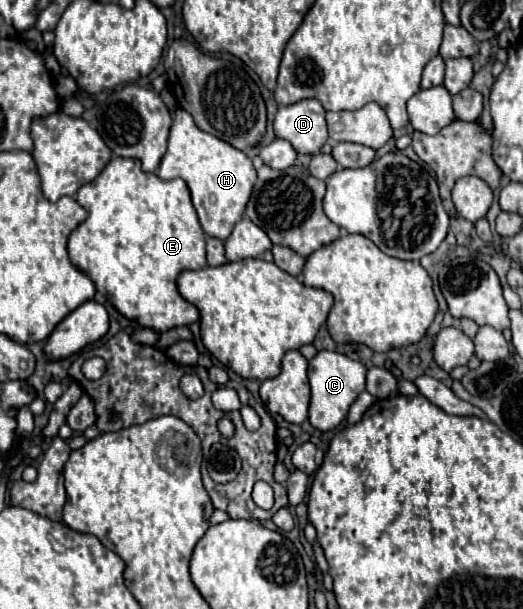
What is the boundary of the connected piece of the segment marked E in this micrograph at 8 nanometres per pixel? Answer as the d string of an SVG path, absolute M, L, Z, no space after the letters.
M111 158L105 170L89 184L83 184L75 200L87 210L87 220L81 222L69 236L69 260L87 274L97 288L105 288L119 314L137 320L143 328L167 332L169 328L187 326L199 320L199 310L189 304L177 290L177 276L183 270L199 270L207 266L205 234L191 204L191 194L183 180L163 182L155 174L141 170L137 158Z

